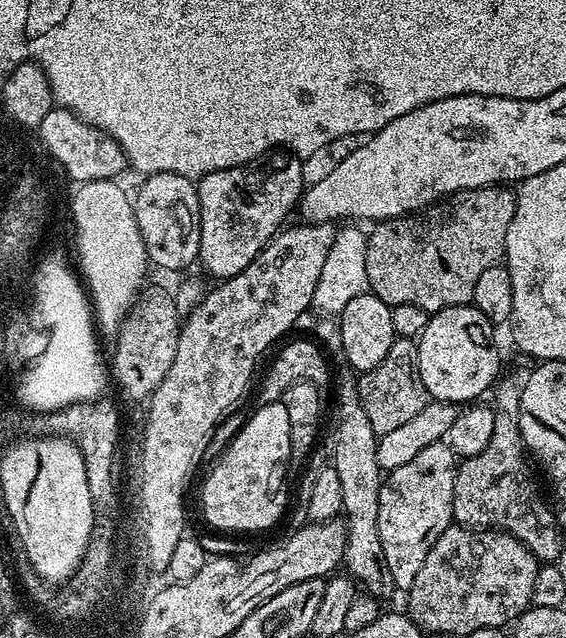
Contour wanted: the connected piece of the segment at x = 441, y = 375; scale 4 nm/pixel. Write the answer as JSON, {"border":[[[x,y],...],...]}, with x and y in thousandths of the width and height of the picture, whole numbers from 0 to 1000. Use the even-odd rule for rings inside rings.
{"border":[[[793,480],[758,494],[754,511],[735,531],[742,564],[742,596],[749,596],[754,619],[769,630],[830,633],[864,613],[882,591],[880,555],[866,544],[852,517],[869,508],[848,483]]]}

